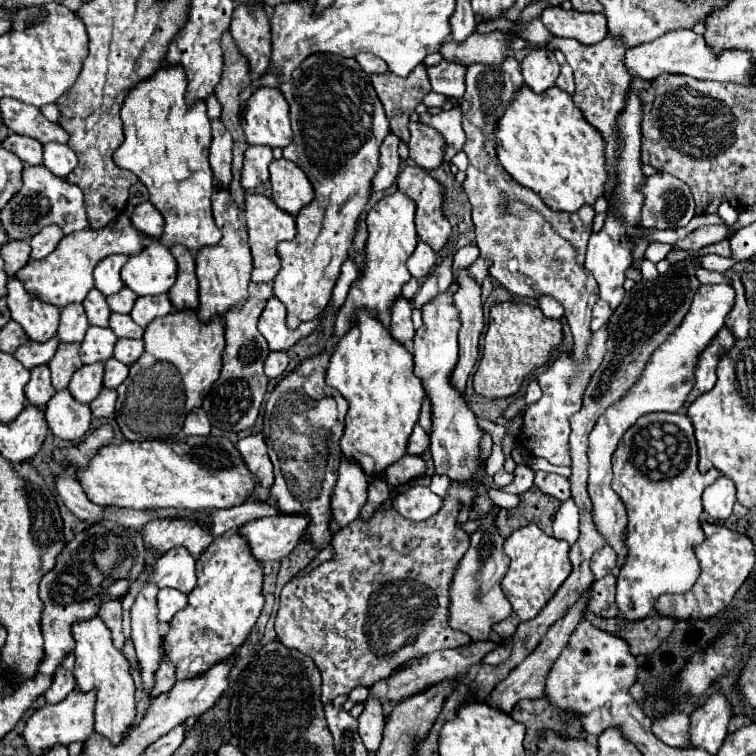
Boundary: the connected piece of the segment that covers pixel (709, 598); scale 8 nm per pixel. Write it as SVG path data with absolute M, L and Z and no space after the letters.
M702 522L702 530L706 538L702 544L696 544L694 548L696 558L700 562L700 576L690 592L682 596L666 594L656 600L654 608L662 616L672 616L672 618L682 618L682 620L716 616L720 610L724 610L732 602L736 590L742 586L742 582L746 580L746 576L750 574L754 566L754 546L748 536L728 530L726 526L708 524L708 522Z

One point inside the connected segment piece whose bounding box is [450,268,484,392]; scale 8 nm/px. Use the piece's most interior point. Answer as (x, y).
(467, 299)

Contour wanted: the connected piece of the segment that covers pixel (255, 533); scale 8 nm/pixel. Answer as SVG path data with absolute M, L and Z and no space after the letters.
M280 514L274 518L260 518L246 524L240 534L248 540L252 554L260 560L282 560L304 538L310 516L306 514Z

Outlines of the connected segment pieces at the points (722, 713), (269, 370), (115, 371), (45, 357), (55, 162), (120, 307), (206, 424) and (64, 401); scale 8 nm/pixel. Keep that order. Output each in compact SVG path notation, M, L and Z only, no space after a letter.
M714 694L704 706L690 714L690 744L688 748L704 748L716 754L726 738L726 728L732 718L732 708L722 694Z
M270 352L266 358L266 364L264 364L264 372L268 378L278 378L284 374L286 366L288 366L286 352Z
M116 358L104 362L104 388L116 390L128 376L128 366L120 364Z
M52 338L44 344L40 342L26 342L24 346L20 346L16 352L14 352L14 358L28 370L36 368L36 366L44 366L50 362L50 358L54 356L58 348L58 340Z
M50 142L44 146L44 162L42 162L54 176L66 178L78 164L78 158L68 144Z
M122 288L118 294L112 294L108 296L108 304L110 304L110 310L112 312L118 312L118 314L130 314L134 302L136 302L136 294L130 290L130 288Z
M194 408L190 416L186 416L184 422L184 434L186 436L208 436L210 434L210 420L202 408Z
M60 390L46 404L46 422L54 436L62 440L78 440L90 430L90 408L72 398L68 390Z

